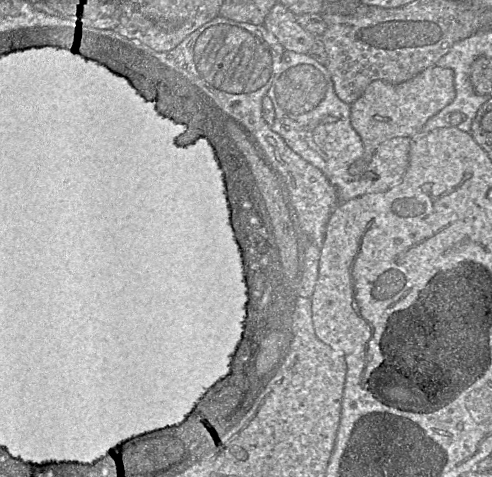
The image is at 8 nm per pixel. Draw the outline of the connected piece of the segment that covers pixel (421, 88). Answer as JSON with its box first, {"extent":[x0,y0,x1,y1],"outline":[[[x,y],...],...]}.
{"extent":[350,65,454,146],"outline":[[[435,65],[399,84],[382,80],[371,82],[363,94],[350,105],[350,122],[365,146],[378,146],[396,137],[413,138],[430,118],[454,98],[454,72],[450,68]]]}

